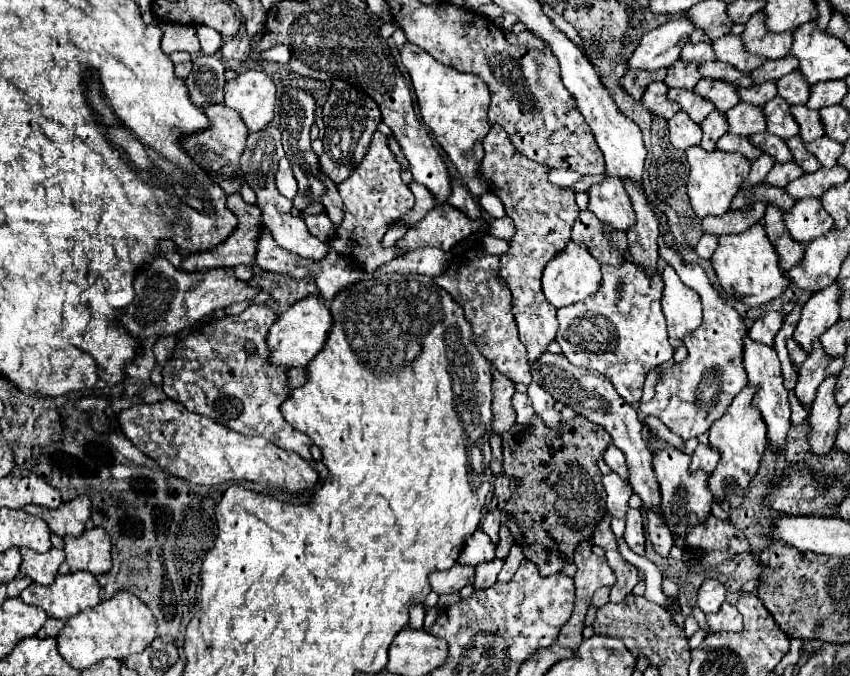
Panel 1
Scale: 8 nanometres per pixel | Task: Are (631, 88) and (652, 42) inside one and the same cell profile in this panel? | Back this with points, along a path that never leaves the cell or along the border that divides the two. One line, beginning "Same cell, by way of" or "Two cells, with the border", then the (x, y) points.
Two cells, with the border (628, 70), (655, 72), (658, 71), (660, 68), (667, 69)

